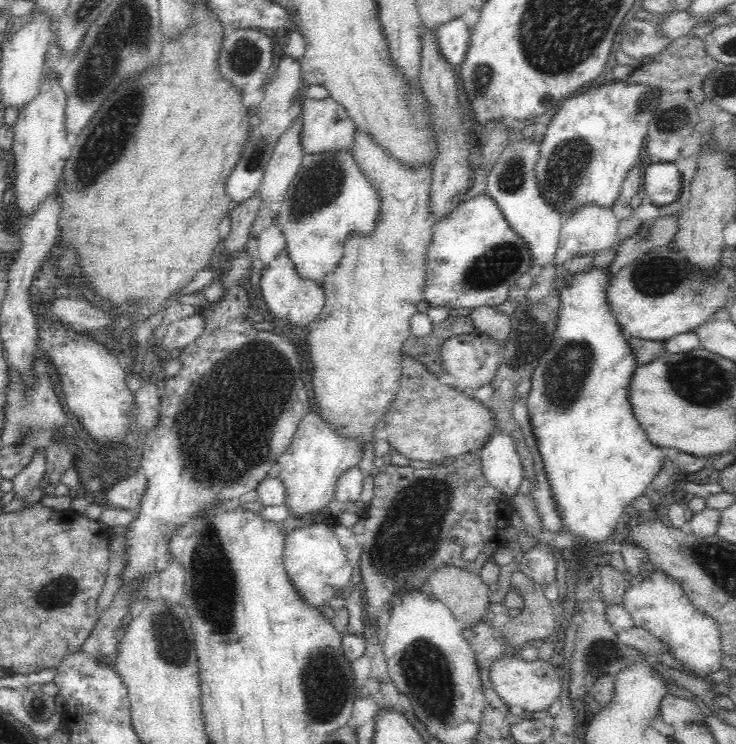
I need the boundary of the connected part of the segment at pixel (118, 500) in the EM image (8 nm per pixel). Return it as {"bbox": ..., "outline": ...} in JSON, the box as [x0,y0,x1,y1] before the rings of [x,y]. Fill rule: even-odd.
{"bbox":[105,476,146,510],"outline":[[[129,476],[108,489],[105,493],[106,504],[114,509],[132,510],[139,505],[144,492],[146,492],[146,477]]]}

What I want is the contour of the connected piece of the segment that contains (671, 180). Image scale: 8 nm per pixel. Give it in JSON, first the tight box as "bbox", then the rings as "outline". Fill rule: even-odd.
{"bbox":[641,163,681,205],"outline":[[[650,163],[643,177],[641,196],[654,205],[672,202],[681,190],[680,171],[675,163]]]}

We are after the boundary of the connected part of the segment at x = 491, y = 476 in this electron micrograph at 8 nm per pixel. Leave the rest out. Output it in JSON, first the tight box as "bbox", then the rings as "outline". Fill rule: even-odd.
{"bbox":[477,429,524,497],"outline":[[[494,429],[477,455],[489,484],[508,497],[518,493],[524,472],[510,436],[500,429]]]}

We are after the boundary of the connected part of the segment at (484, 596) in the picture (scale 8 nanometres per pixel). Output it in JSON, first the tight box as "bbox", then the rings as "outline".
{"bbox":[425,566,491,630],"outline":[[[444,566],[438,568],[425,585],[430,597],[443,602],[454,618],[461,624],[462,630],[472,630],[477,623],[480,623],[488,615],[488,598],[491,596],[489,586],[481,580],[481,575],[473,572],[466,572],[463,568],[455,566]]]}

